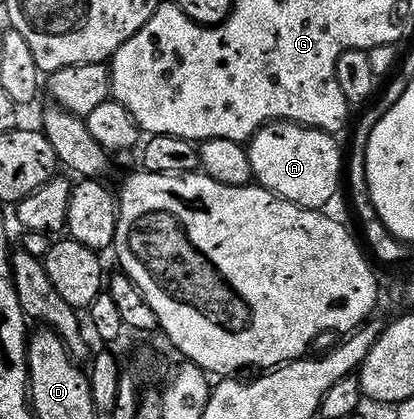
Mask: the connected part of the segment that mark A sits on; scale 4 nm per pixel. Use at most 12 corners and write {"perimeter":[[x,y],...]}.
{"perimeter":[[264,124],[247,151],[253,180],[324,209],[342,183],[330,133]]}

